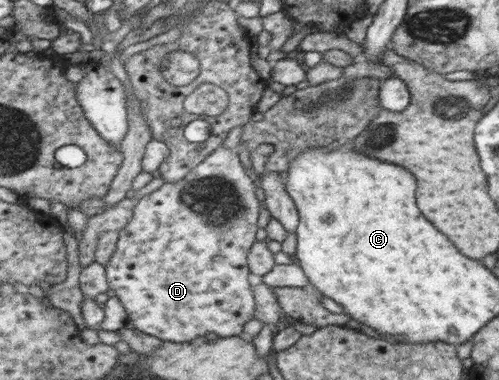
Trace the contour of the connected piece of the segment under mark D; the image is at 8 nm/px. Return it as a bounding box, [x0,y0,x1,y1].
[105,146,262,342]

